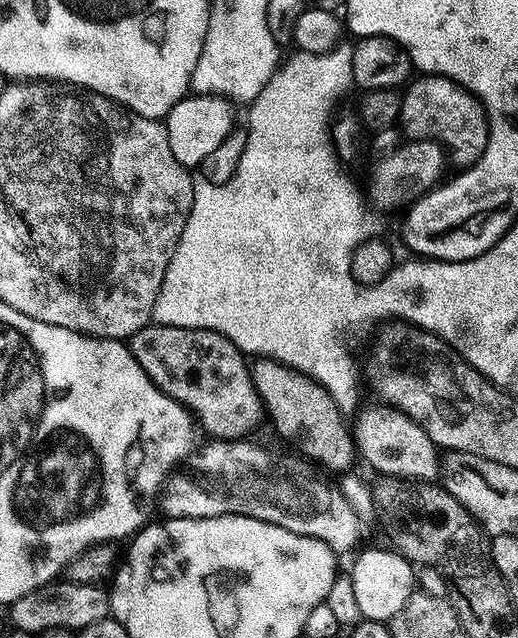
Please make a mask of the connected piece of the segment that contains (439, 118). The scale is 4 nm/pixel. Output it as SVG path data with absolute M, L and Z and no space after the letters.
M442 74L417 78L406 87L407 94L405 90L402 95L403 107L399 113L402 129L407 129L412 139L427 138L442 144L449 151L450 161L452 158L459 168L475 165L487 147L487 112L482 102L466 86L459 86Z

